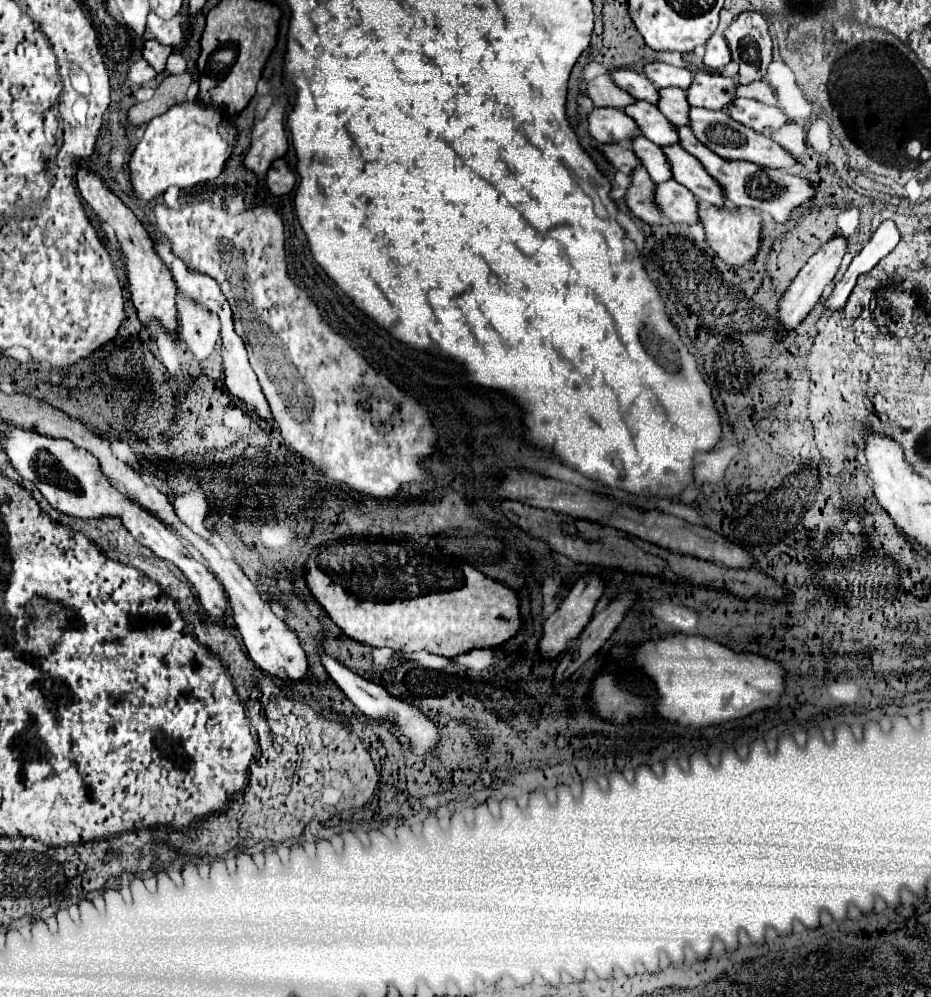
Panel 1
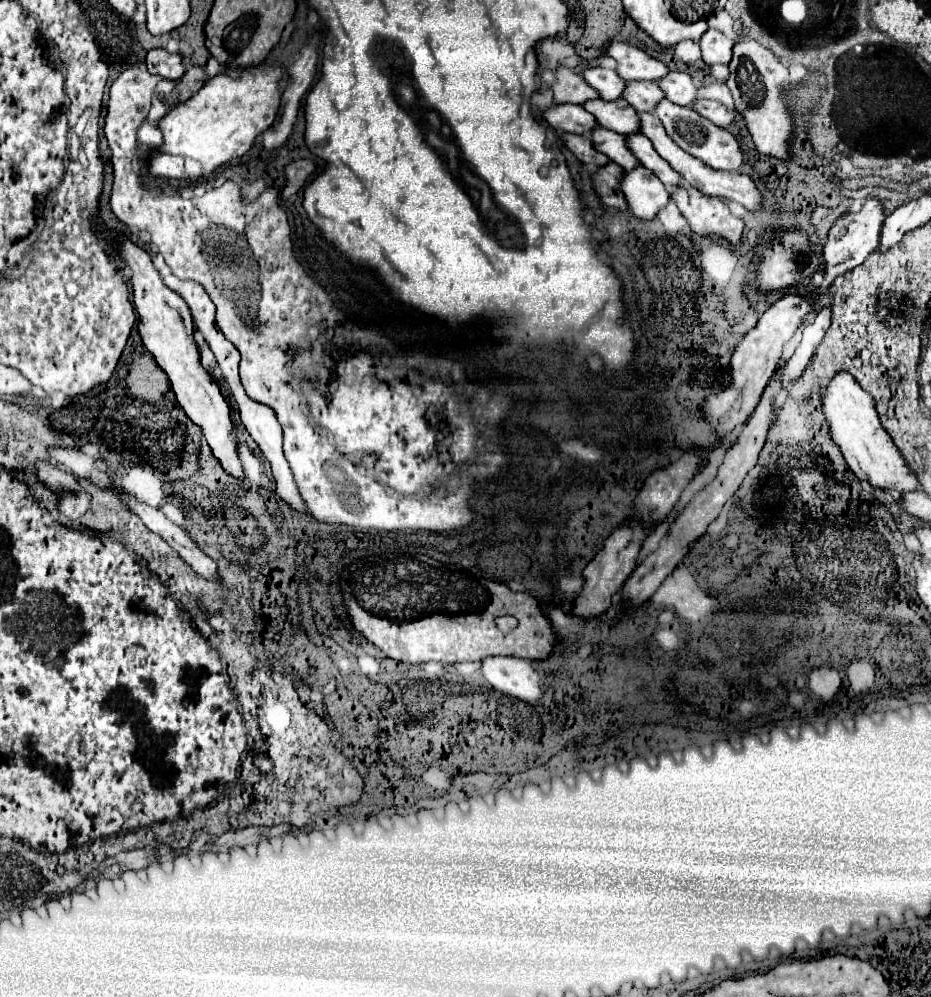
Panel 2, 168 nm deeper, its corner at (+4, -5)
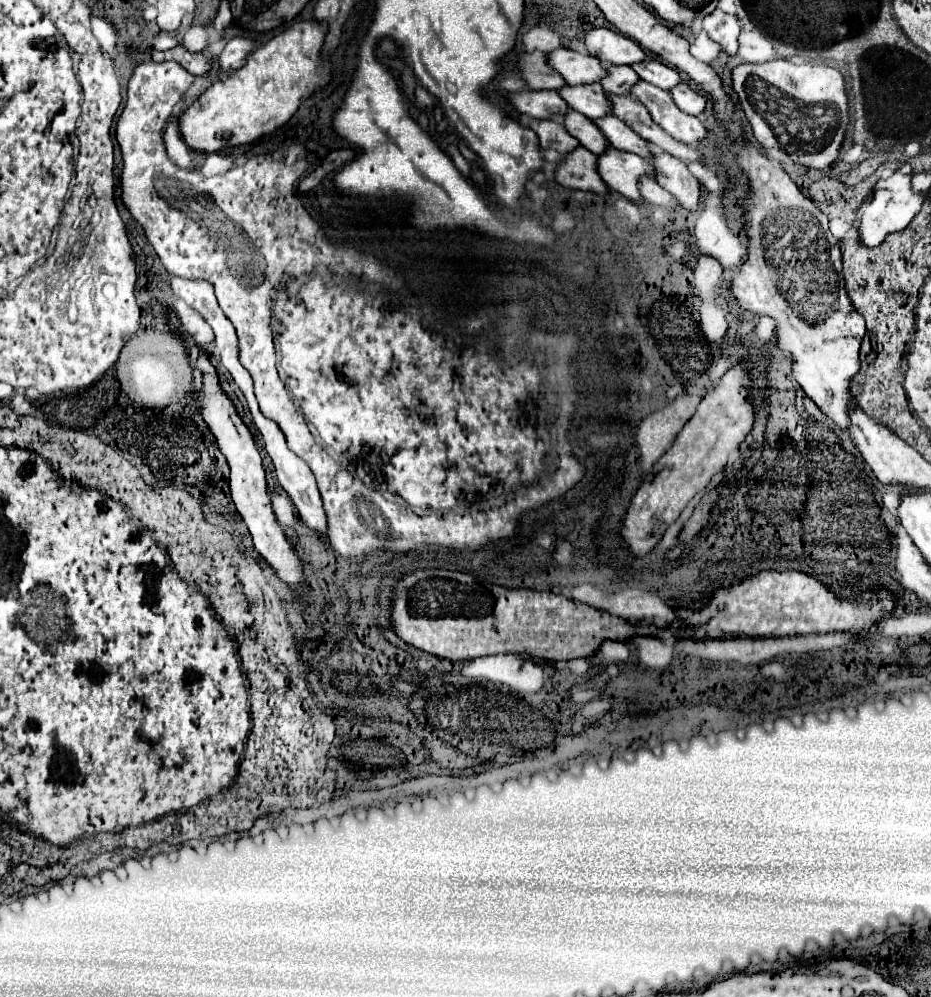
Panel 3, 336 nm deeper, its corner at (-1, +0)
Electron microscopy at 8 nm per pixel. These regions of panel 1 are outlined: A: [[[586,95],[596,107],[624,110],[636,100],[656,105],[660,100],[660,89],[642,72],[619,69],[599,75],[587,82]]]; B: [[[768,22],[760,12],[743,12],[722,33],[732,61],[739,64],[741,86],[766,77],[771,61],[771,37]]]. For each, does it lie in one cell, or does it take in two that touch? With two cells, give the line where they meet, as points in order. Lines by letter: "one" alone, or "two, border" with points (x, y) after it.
A: two, border (610, 73), (610, 77), (636, 99)
B: one

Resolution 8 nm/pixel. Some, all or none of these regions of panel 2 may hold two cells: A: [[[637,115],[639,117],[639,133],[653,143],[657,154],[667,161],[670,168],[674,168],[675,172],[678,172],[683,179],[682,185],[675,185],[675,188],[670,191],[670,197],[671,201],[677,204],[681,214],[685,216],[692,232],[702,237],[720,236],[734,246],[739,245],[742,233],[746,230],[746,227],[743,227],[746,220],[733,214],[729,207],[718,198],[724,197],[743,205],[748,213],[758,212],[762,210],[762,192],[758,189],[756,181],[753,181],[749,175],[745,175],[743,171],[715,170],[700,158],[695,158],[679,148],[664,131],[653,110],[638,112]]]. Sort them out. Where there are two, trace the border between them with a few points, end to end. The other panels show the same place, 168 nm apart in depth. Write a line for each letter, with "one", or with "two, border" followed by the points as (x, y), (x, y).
A: two, border (683, 184), (696, 187), (708, 195), (718, 197)

